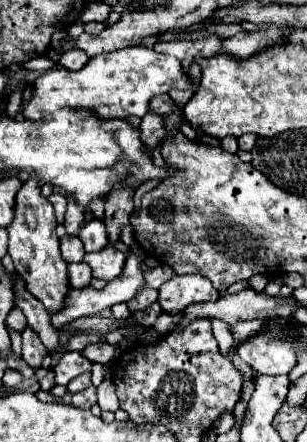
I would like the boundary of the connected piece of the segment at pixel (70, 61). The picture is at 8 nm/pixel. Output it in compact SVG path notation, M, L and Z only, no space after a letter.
M70 49L70 51L66 51L66 53L60 57L60 65L66 67L66 69L70 69L70 71L82 69L82 67L86 65L86 61L88 61L88 57L86 57L80 49Z

